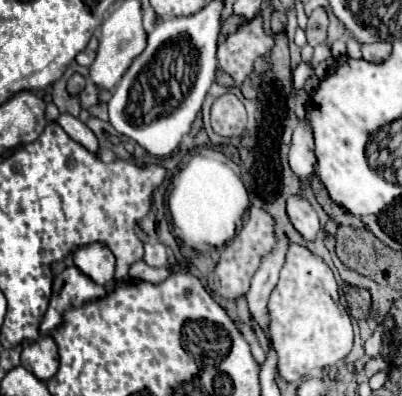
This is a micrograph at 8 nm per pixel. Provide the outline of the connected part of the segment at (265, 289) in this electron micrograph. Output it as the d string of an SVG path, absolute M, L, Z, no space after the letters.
M287 238L277 240L275 252L271 252L269 256L263 258L259 270L255 272L255 276L251 280L251 288L247 292L251 316L259 324L259 328L263 330L267 342L269 342L269 336L267 336L267 300L269 300L271 292L275 290L275 284L279 282L279 272L283 268L287 246L289 246Z

